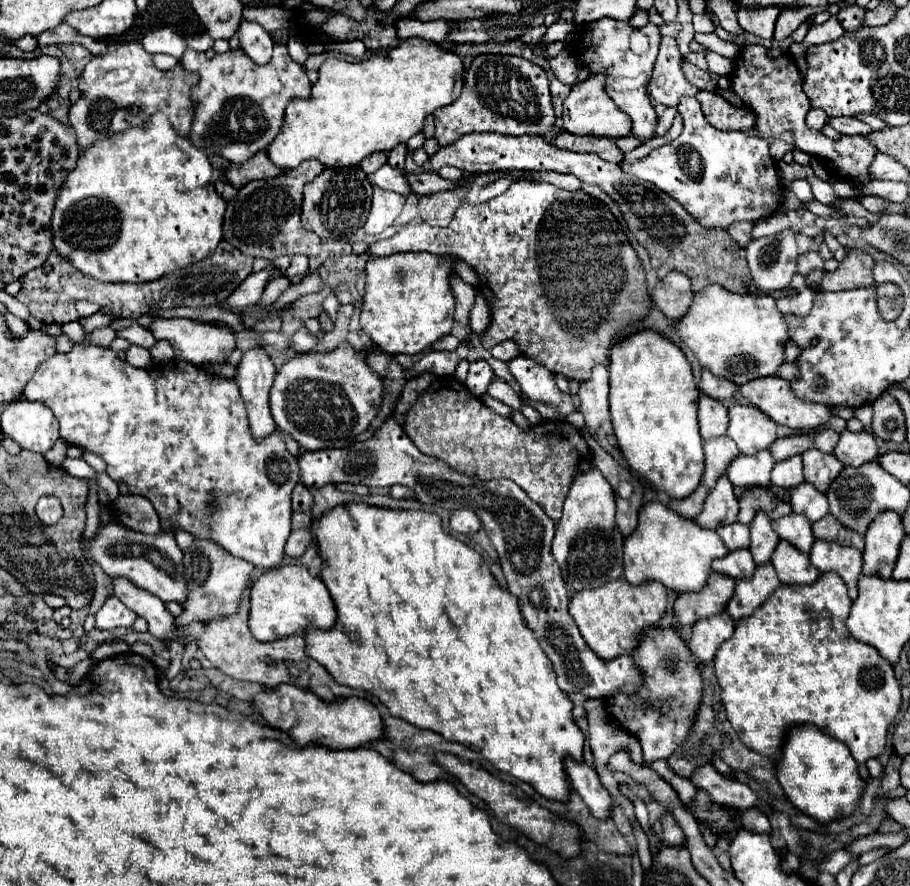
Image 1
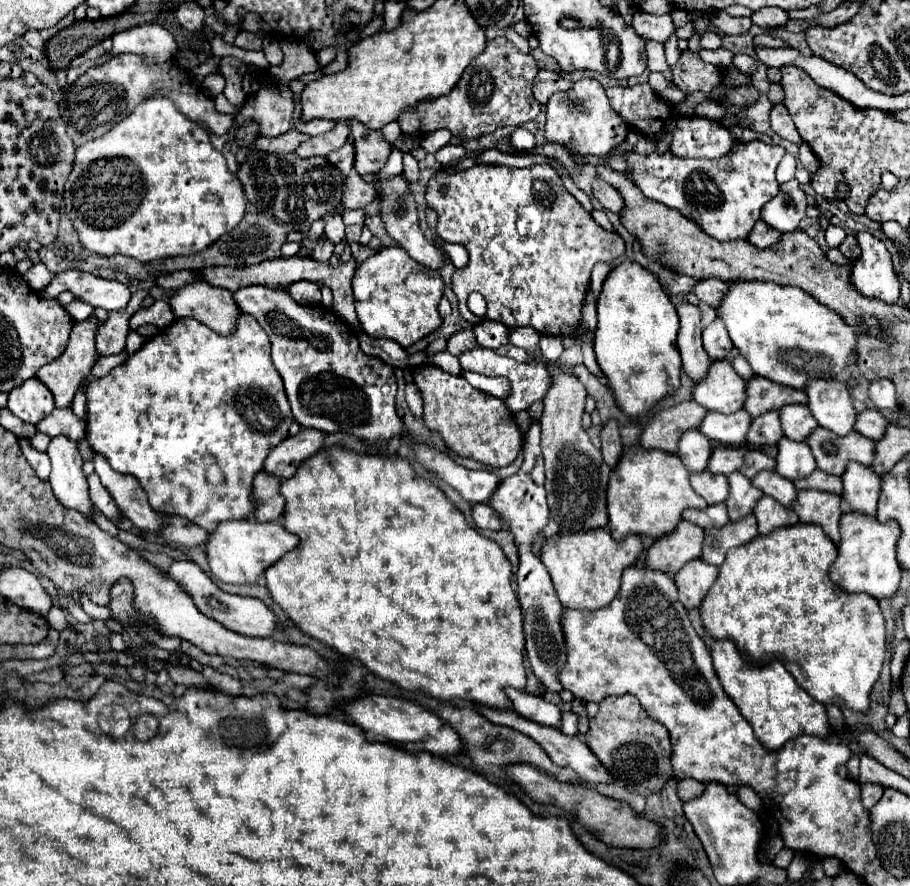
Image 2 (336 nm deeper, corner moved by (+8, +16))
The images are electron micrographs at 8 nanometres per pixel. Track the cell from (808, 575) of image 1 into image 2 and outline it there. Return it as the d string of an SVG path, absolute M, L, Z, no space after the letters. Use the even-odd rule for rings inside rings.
M770 496L760 498L760 502L754 508L754 516L758 518L758 532L760 532L760 536L768 536L776 528L794 526L798 522L798 516L796 516L796 512L792 508L780 506Z

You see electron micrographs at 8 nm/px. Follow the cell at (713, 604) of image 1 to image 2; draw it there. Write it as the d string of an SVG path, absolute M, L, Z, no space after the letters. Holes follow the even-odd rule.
M682 520L682 524L668 536L662 536L648 550L646 564L650 570L676 574L686 562L700 558L704 546L704 530Z

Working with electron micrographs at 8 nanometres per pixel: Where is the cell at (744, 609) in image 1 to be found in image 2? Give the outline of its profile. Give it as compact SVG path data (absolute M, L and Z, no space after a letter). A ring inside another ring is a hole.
M752 514L742 518L740 522L728 522L722 528L706 528L702 560L712 566L720 566L730 548L744 546L752 542L756 536L758 536L758 524Z

